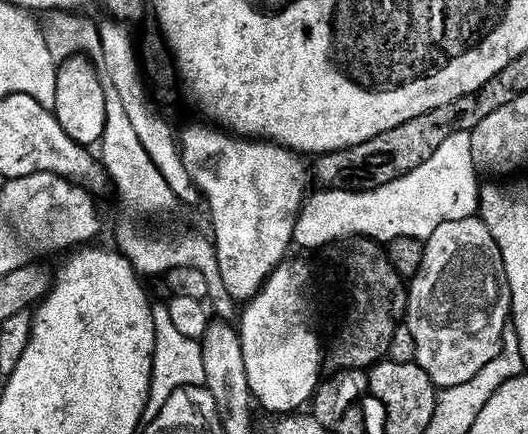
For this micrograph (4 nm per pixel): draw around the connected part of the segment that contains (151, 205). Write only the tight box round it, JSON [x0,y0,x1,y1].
[100,79,180,216]

